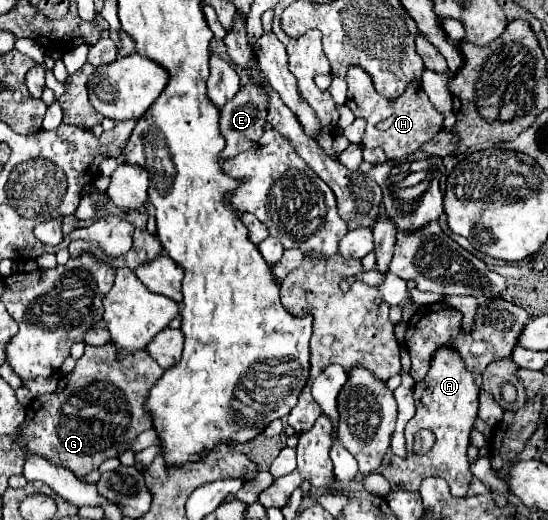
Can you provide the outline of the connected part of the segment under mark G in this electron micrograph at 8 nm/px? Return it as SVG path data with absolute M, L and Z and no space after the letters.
M114 344L104 346L86 346L86 352L80 360L76 360L74 370L68 374L68 382L60 382L56 392L50 396L38 396L26 408L24 422L24 444L34 454L40 454L60 466L70 468L78 478L96 470L108 456L116 458L118 452L130 448L130 442L148 428L152 428L152 420L144 412L144 402L148 390L154 382L164 374L164 368L156 366L146 350L136 350L128 358L118 358L118 348Z

